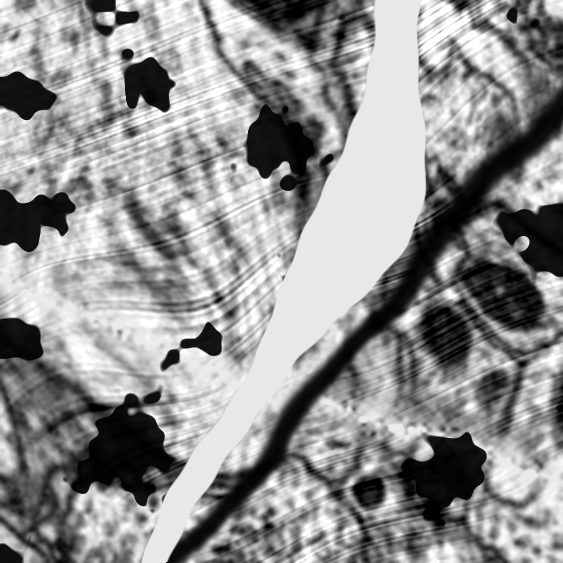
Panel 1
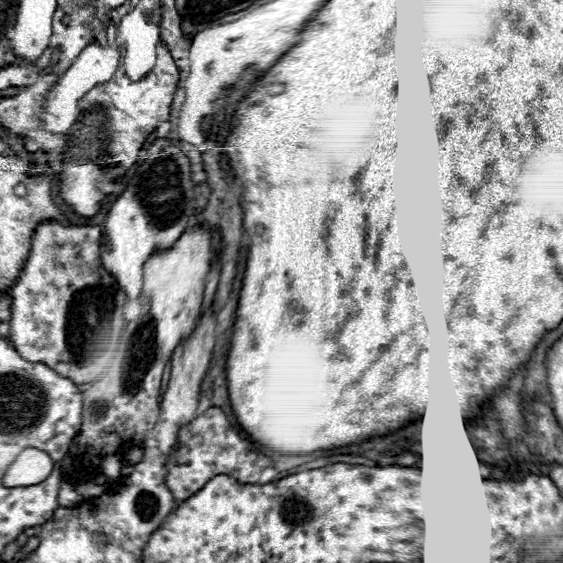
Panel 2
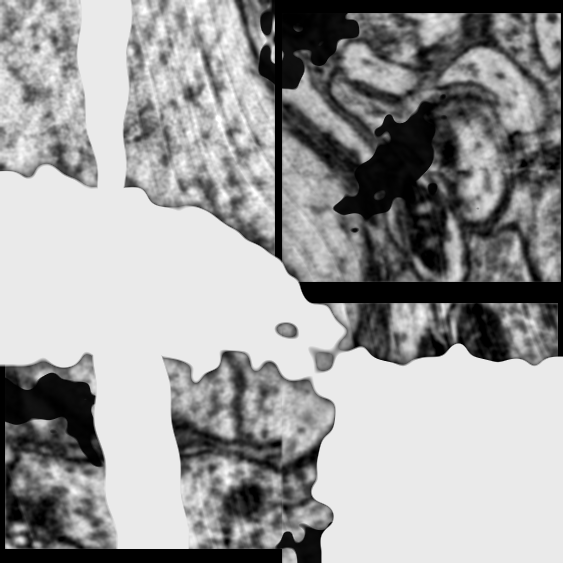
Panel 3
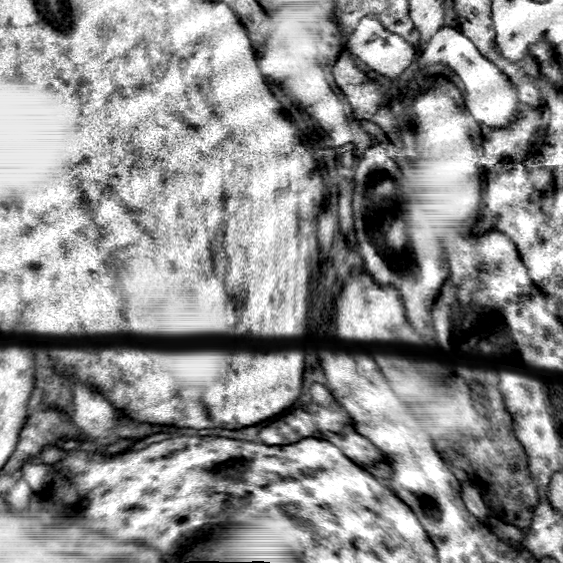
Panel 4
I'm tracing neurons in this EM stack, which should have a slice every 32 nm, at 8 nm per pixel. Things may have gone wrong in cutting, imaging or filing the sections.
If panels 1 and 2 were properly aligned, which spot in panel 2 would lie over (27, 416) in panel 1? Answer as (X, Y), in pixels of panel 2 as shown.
(546, 425)

